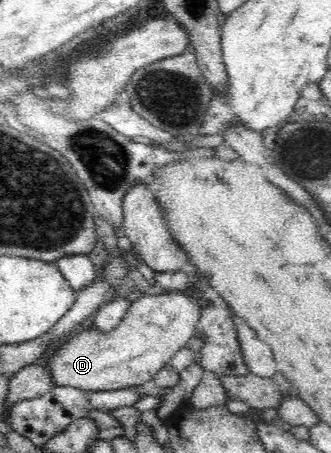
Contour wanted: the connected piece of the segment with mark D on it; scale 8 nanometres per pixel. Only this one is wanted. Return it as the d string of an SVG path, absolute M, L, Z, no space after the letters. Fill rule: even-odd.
M168 290L167 294L150 295L144 294L140 298L131 302L130 307L127 309L126 315L123 320L118 324L118 327L114 331L102 332L95 327L90 327L86 331L72 335L62 347L59 349L52 349L52 355L48 357L46 361L48 370L50 370L50 376L54 386L70 386L76 387L83 391L117 391L120 389L127 389L130 387L141 386L145 381L152 380L164 367L166 363L171 361L171 358L176 355L177 351L186 347L188 340L196 335L198 331L198 325L201 316L202 307L197 304L197 293L195 291L174 291Z

